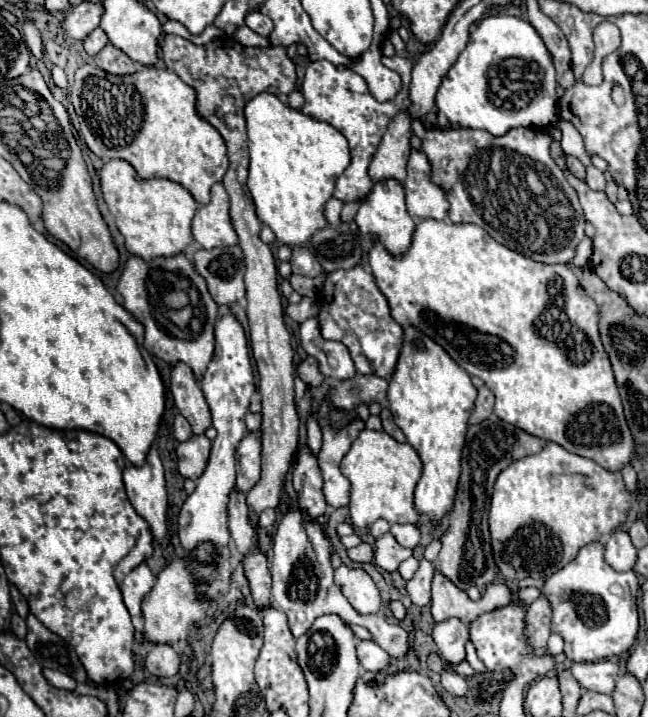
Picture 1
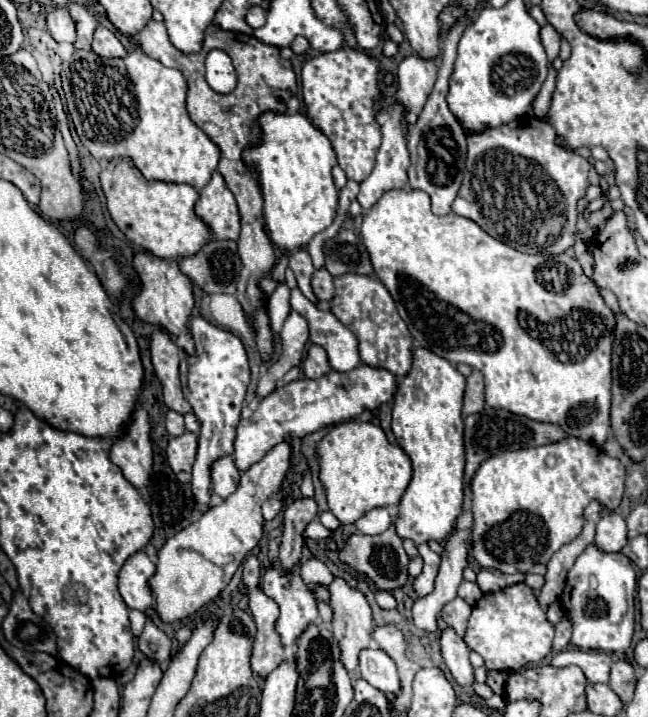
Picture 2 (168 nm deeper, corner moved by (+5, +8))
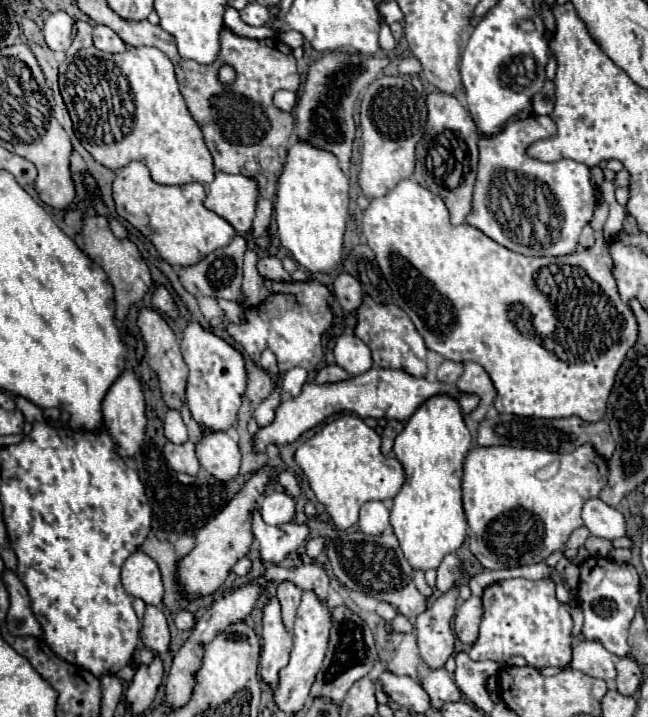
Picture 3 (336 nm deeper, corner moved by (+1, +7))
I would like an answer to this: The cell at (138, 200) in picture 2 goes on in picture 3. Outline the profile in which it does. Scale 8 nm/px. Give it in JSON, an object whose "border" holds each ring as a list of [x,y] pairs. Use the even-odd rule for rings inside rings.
{"border":[[[138,160],[116,172],[116,178],[112,182],[112,196],[118,216],[122,216],[136,230],[140,230],[156,246],[158,254],[170,264],[192,266],[212,250],[226,246],[236,236],[234,228],[224,218],[204,206],[206,190],[202,184],[156,184],[150,178],[146,164]]]}

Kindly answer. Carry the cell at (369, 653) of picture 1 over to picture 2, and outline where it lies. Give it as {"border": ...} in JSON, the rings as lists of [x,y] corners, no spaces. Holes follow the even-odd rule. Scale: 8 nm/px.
{"border":[[[364,649],[360,653],[360,675],[386,695],[398,695],[402,691],[396,663],[384,651]]]}

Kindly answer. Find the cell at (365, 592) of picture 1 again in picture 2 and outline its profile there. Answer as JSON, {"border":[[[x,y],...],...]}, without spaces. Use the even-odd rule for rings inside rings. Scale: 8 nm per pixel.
{"border":[[[334,579],[330,585],[330,607],[332,607],[332,627],[330,631],[334,633],[334,639],[338,641],[340,653],[342,653],[342,665],[346,665],[348,673],[354,673],[358,669],[358,653],[368,647],[370,643],[370,633],[372,633],[372,611],[370,605],[366,603],[366,597],[348,587],[344,579]]]}

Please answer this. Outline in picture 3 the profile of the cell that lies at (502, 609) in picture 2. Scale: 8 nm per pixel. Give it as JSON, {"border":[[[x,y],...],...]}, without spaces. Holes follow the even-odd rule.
{"border":[[[502,580],[484,590],[484,614],[478,640],[470,648],[472,660],[506,662],[512,656],[522,656],[530,666],[566,666],[572,652],[572,618],[568,608],[556,600],[554,582],[544,580]],[[496,630],[512,630],[510,638],[496,638]],[[502,644],[502,646],[500,646]]]}

